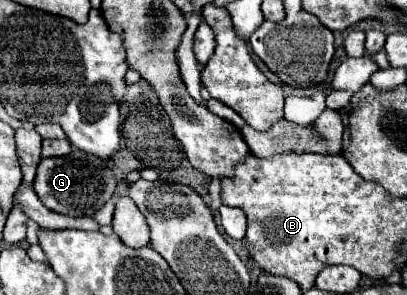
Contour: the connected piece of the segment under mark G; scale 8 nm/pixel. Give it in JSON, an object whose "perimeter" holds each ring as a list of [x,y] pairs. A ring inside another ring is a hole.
{"perimeter":[[[74,148],[68,156],[42,158],[34,180],[34,192],[38,194],[42,204],[54,212],[66,216],[94,216],[96,210],[100,210],[100,206],[110,200],[116,184],[118,180],[114,172],[104,162],[98,162],[96,158],[92,158],[92,154],[84,154]]]}

